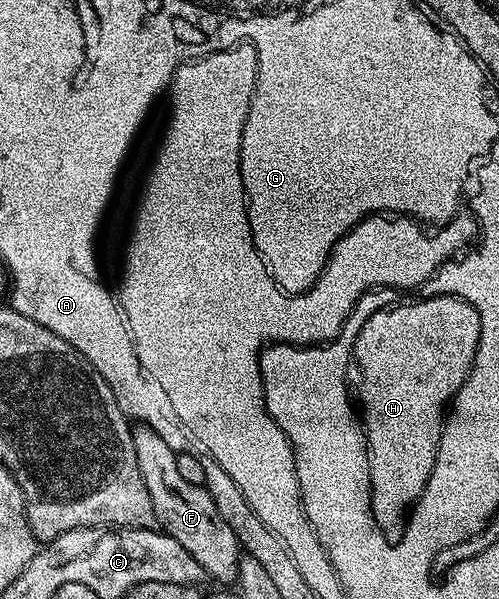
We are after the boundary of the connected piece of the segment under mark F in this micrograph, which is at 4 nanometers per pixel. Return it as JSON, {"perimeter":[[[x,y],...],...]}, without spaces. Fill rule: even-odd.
{"perimeter":[[[137,424],[132,430],[132,442],[142,483],[146,483],[146,491],[150,491],[150,503],[154,503],[157,526],[178,539],[178,543],[182,543],[182,547],[186,547],[186,551],[190,551],[190,555],[202,563],[209,578],[235,582],[240,575],[242,546],[230,523],[218,515],[216,500],[211,493],[203,485],[186,483],[186,479],[182,479],[178,471],[176,450],[149,425]]]}

